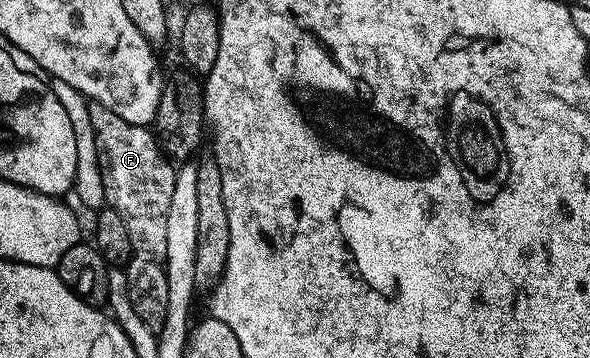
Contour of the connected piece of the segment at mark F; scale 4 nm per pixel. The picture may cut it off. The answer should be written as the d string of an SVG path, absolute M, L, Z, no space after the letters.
M90 101L88 107L106 203L123 218L132 249L138 255L164 255L167 248L167 212L171 209L178 167L166 158L156 133L149 126L127 124L123 116L115 116L111 108L99 102Z

